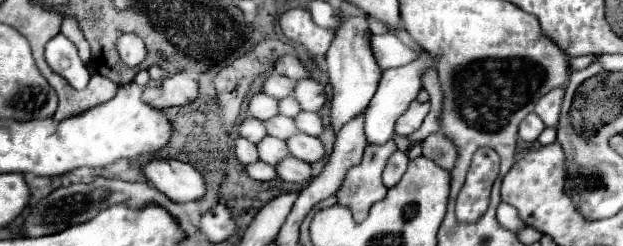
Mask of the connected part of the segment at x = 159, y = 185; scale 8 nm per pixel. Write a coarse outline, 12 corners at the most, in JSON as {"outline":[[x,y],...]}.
{"outline":[[185,162],[141,164],[145,180],[173,202],[205,194],[201,174]]}

